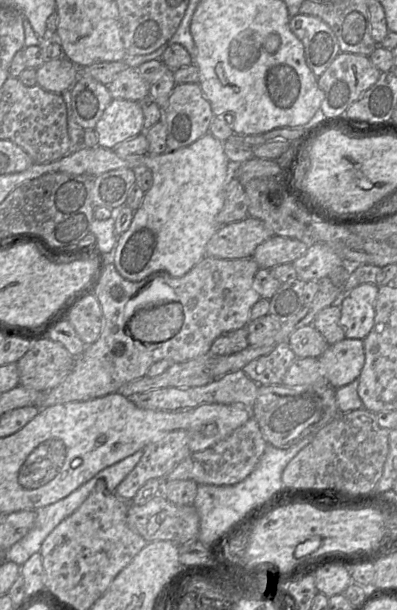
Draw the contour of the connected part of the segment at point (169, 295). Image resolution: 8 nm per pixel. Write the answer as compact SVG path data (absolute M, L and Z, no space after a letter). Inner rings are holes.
M160 273L154 274L156 275L151 282L127 302L124 310L126 327L137 310L178 301L174 289L164 281Z

